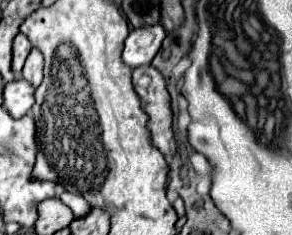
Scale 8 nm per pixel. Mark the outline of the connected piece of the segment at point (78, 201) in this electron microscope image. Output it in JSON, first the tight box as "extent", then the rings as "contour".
{"extent":[59,191,91,219],"contour":[[[65,191],[65,193],[59,195],[59,199],[73,211],[75,219],[79,219],[79,217],[83,217],[83,215],[87,215],[91,211],[89,205],[87,205],[87,201],[83,197],[79,197],[79,195],[73,195],[73,193]]]}

